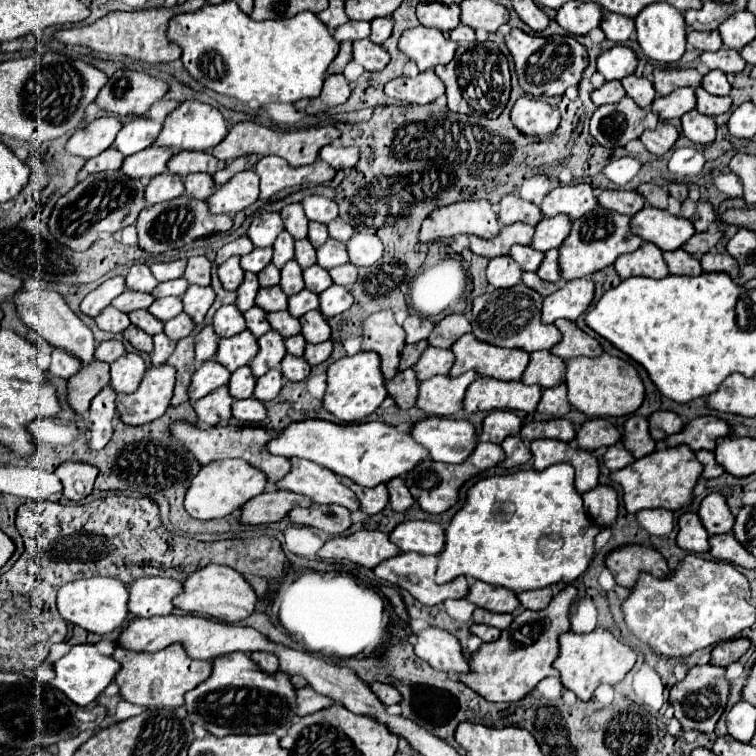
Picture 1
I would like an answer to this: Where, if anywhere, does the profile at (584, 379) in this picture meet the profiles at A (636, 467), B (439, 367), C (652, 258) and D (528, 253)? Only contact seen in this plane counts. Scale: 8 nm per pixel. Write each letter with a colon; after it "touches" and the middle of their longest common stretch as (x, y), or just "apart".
A: apart
B: apart
C: apart
D: apart

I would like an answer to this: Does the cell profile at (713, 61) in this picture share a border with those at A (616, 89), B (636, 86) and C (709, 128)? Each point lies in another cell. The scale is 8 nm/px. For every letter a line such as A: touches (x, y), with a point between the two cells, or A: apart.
A: apart
B: apart
C: apart

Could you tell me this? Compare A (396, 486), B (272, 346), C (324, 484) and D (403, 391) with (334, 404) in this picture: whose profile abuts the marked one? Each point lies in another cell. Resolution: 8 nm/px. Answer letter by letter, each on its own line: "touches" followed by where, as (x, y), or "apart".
A: apart
B: apart
C: apart
D: touches (386, 389)

